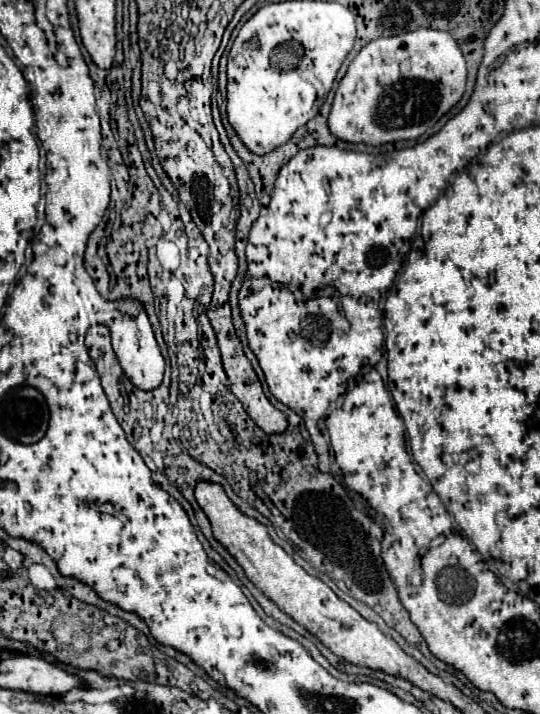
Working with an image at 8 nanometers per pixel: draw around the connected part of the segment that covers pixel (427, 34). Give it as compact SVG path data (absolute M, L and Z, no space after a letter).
M419 28L363 46L343 76L329 114L329 130L345 142L385 144L425 134L465 92L465 58L449 32Z

